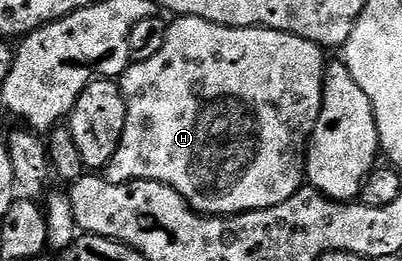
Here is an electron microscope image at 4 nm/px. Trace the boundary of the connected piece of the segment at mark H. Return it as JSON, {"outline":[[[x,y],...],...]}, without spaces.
{"outline":[[[176,16],[167,26],[165,43],[161,51],[157,51],[157,55],[152,55],[149,59],[128,65],[122,75],[121,88],[127,104],[125,131],[121,135],[121,143],[113,159],[107,164],[105,170],[107,180],[165,183],[179,192],[195,212],[213,217],[248,213],[254,209],[277,207],[285,203],[285,199],[289,199],[305,185],[307,142],[311,140],[311,132],[317,123],[317,115],[321,115],[324,68],[324,50],[314,45],[309,39],[301,39],[297,35],[289,35],[276,29],[242,29],[209,23],[200,17]]]}

